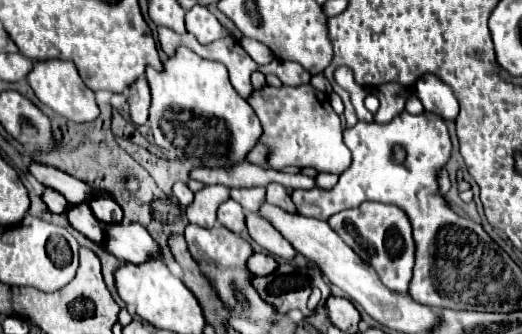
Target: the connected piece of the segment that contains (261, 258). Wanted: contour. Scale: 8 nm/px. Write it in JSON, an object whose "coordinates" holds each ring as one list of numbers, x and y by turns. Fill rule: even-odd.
{"coordinates":[[258,252,254,254,250,260,248,260,248,268,252,274,256,276,266,276,266,274,272,274,276,268,278,268,278,262,266,254,266,252]]}

